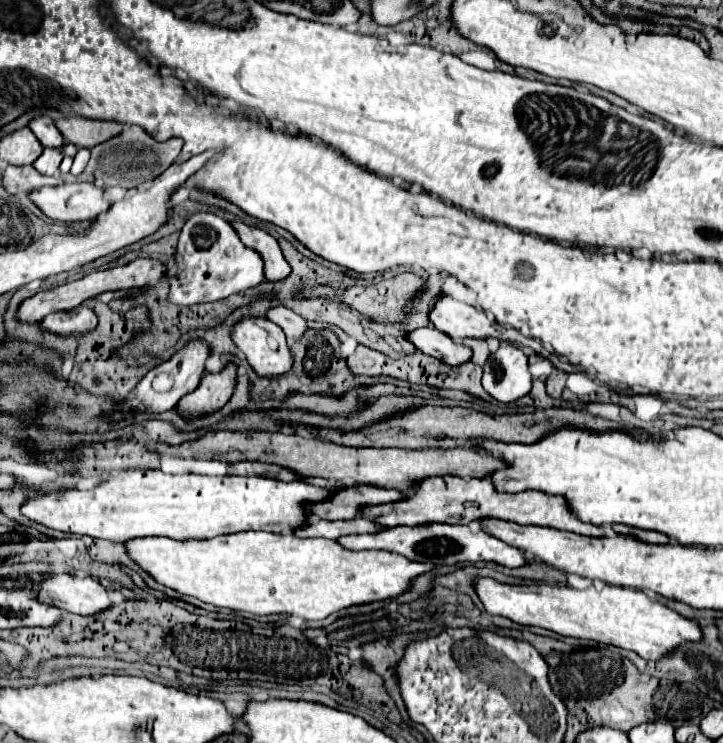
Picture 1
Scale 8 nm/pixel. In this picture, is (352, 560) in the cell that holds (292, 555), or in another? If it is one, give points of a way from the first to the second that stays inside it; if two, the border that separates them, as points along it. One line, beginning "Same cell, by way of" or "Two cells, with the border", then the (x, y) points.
Same cell, by way of (323, 572)

